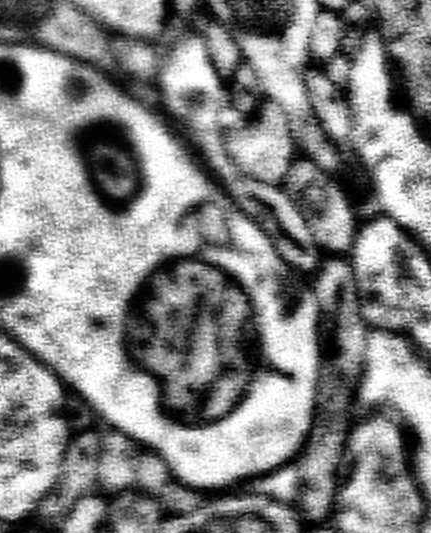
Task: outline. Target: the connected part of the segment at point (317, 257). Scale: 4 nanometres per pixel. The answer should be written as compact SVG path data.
M224 173L220 181L219 184L230 198L231 204L247 215L271 239L278 255L289 270L297 269L298 272L309 273L309 275L319 270L322 264L322 250L316 244L314 235L310 235L310 223L306 223L302 211L296 206L287 188L279 184L262 183L243 173L237 173L237 175Z

